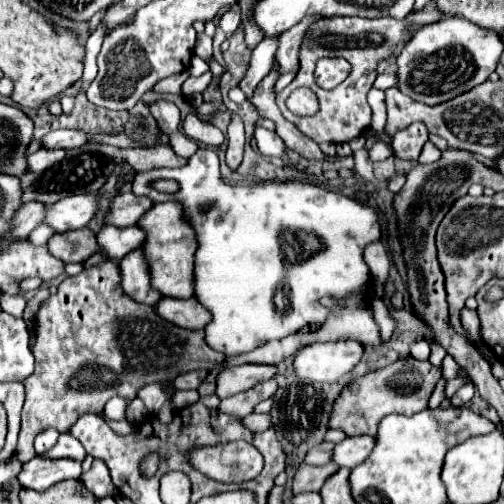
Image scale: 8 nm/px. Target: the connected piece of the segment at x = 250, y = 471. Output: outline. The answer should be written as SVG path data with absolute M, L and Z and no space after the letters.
M244 440L192 450L190 462L208 478L232 484L256 478L262 468L260 452Z

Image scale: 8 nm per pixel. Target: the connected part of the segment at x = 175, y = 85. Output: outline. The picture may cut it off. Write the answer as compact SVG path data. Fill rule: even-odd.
M180 72L176 76L170 76L168 80L162 80L154 90L158 92L172 92L172 94L180 94L180 86L182 82L188 78L188 72Z

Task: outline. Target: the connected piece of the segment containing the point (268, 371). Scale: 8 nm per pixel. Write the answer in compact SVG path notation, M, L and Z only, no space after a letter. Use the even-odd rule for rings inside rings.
M242 364L242 366L230 366L218 372L216 376L216 396L220 400L230 398L238 392L244 392L258 382L270 380L276 376L274 366L262 366L262 364Z

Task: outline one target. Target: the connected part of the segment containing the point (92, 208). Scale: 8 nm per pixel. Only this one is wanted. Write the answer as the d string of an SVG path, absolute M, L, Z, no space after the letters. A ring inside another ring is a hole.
M78 194L58 200L52 206L46 206L44 224L50 226L54 232L68 232L78 230L88 224L88 220L96 212L96 200L92 194Z

